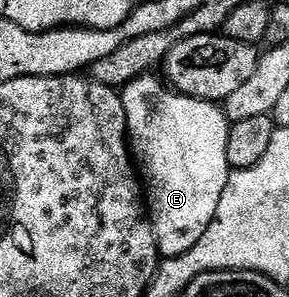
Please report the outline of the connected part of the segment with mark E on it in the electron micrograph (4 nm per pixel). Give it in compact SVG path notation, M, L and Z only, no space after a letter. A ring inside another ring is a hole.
M147 73L136 78L120 91L120 95L123 100L123 112L127 116L129 149L143 179L143 190L147 195L147 213L153 224L157 253L162 259L178 258L191 252L191 248L199 244L203 232L207 232L211 220L215 220L223 188L227 188L231 173L227 160L227 136L231 123L220 105L198 98L188 98L170 88L160 77L153 77L157 76Z

